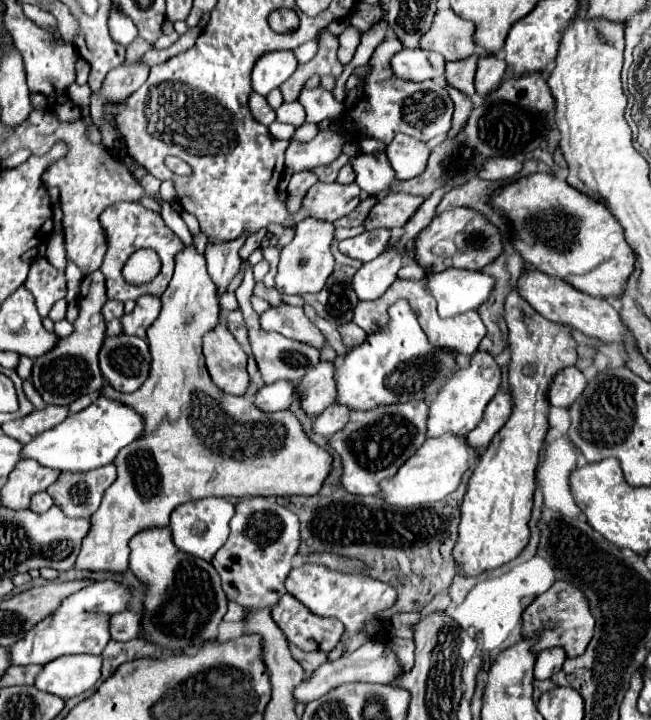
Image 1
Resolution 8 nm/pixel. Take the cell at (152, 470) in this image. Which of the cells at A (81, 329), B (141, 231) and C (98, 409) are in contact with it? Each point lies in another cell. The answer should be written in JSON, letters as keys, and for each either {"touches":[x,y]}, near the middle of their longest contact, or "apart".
{"A":{"touches":[100,387]},"B":{"touches":[173,271]},"C":{"touches":[131,409]}}

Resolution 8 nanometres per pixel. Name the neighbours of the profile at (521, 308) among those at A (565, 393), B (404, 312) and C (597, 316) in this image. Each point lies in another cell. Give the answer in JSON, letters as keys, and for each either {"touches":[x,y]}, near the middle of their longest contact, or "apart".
{"A":{"touches":[551,380]},"B":"apart","C":{"touches":[539,312]}}

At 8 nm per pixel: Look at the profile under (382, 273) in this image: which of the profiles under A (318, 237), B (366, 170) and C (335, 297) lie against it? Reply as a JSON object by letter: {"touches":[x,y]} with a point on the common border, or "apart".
{"A":"apart","B":"apart","C":{"touches":[353,290]}}

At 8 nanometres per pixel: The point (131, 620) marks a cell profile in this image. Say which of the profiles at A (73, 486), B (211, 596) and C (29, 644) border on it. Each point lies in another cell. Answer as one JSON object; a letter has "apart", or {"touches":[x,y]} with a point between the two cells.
{"A":"apart","B":{"touches":[140,627]},"C":{"touches":[108,621]}}

